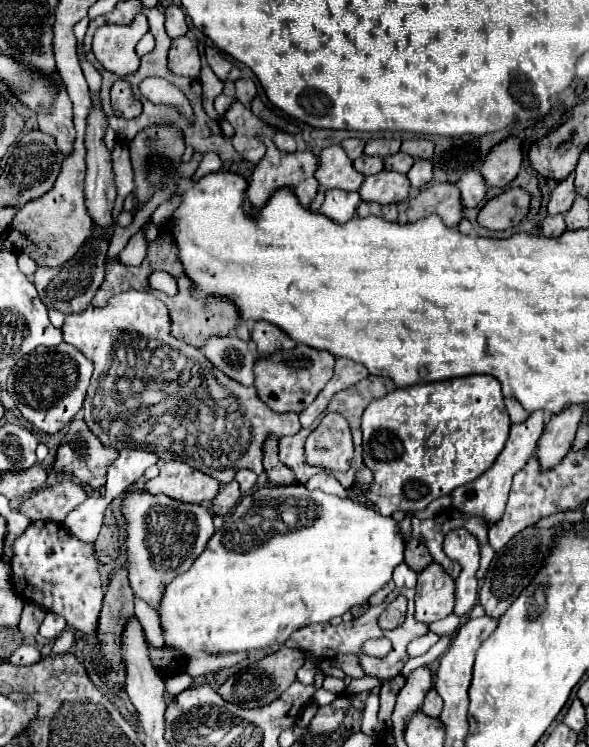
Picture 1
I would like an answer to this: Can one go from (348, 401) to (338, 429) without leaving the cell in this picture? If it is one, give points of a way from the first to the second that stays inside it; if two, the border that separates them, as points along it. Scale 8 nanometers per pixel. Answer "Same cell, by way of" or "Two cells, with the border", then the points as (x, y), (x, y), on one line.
Two cells, with the border (320, 419), (326, 414), (340, 413), (348, 420), (353, 434), (355, 452), (351, 468), (348, 468), (344, 473), (336, 473)

